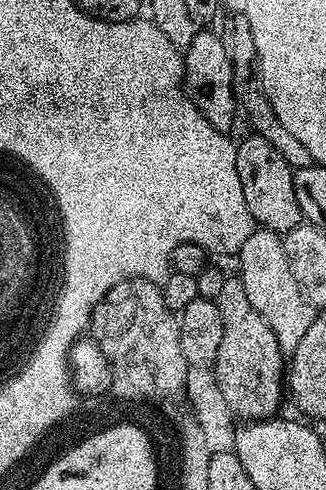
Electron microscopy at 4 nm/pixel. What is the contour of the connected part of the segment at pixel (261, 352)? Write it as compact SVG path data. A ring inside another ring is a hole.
M228 275L216 300L224 319L223 340L212 368L220 390L235 418L247 422L271 419L282 403L286 357L260 313L252 308L239 276Z

